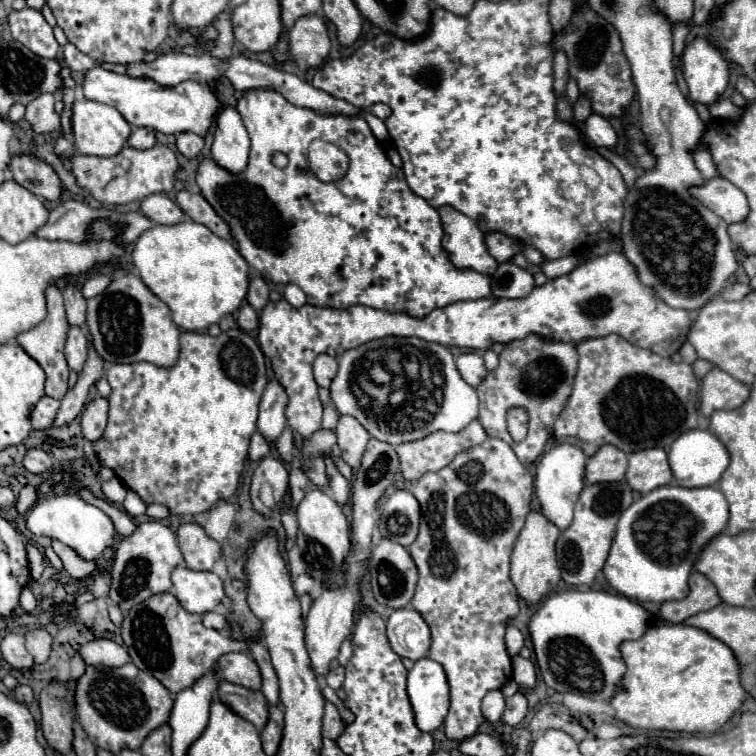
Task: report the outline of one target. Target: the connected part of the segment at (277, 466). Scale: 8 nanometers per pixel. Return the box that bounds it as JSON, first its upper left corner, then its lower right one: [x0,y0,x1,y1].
[250,455,288,515]

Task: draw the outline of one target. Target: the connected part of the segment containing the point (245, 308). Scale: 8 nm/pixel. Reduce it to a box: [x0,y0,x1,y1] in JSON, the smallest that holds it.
[238,303,258,331]

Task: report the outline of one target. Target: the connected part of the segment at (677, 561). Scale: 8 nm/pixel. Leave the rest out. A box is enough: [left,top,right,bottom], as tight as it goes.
[602,487,728,603]

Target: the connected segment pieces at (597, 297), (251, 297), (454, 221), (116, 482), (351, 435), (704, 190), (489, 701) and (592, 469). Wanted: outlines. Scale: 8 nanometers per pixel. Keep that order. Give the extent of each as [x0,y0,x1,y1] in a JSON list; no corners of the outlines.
[[258,251,692,439],[246,273,268,311],[438,207,498,275],[102,477,128,503],[336,417,370,469],[688,177,748,223],[482,691,506,723],[586,445,628,485]]

